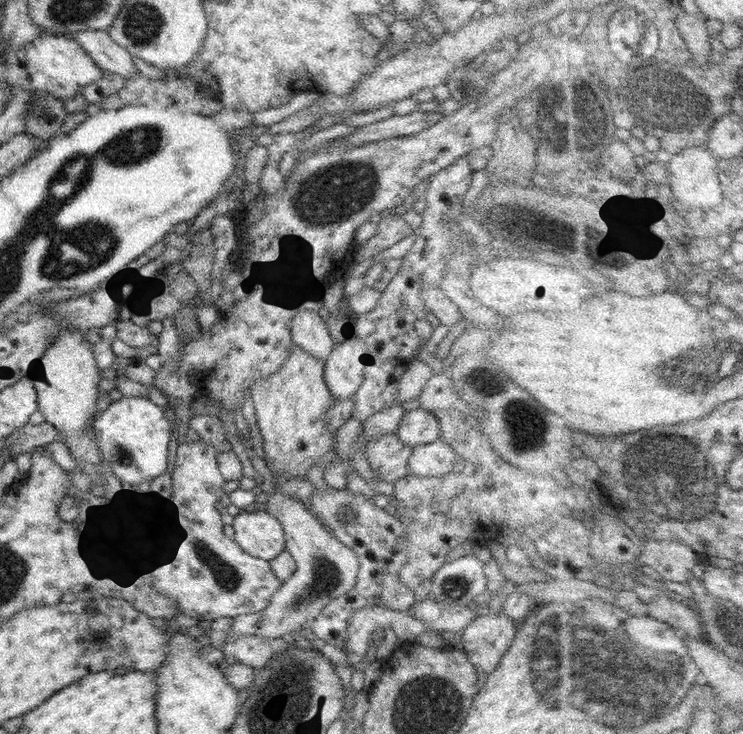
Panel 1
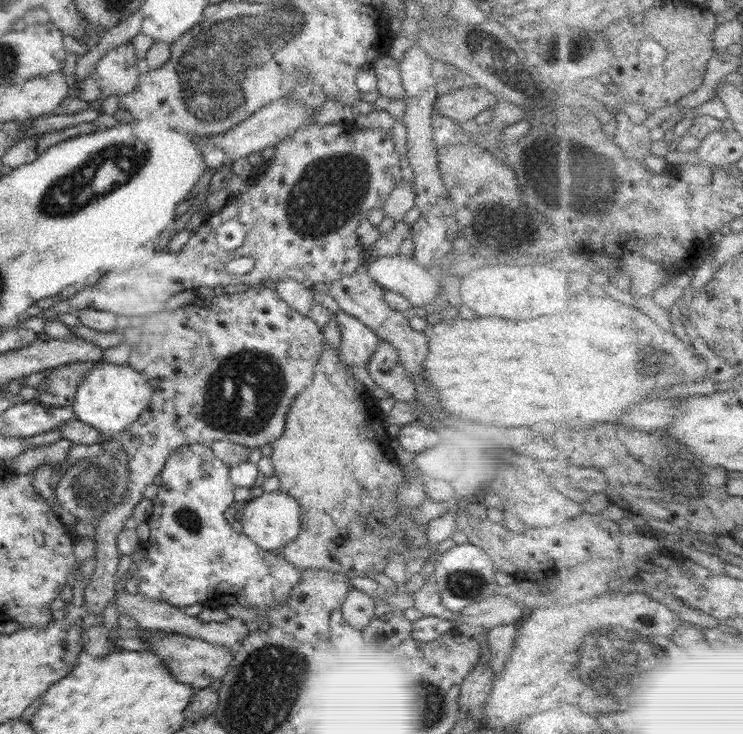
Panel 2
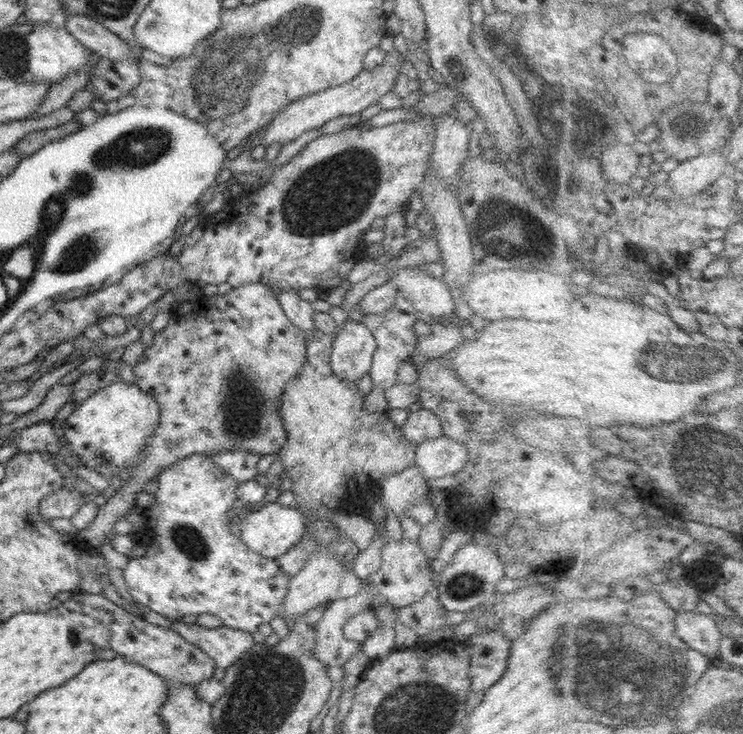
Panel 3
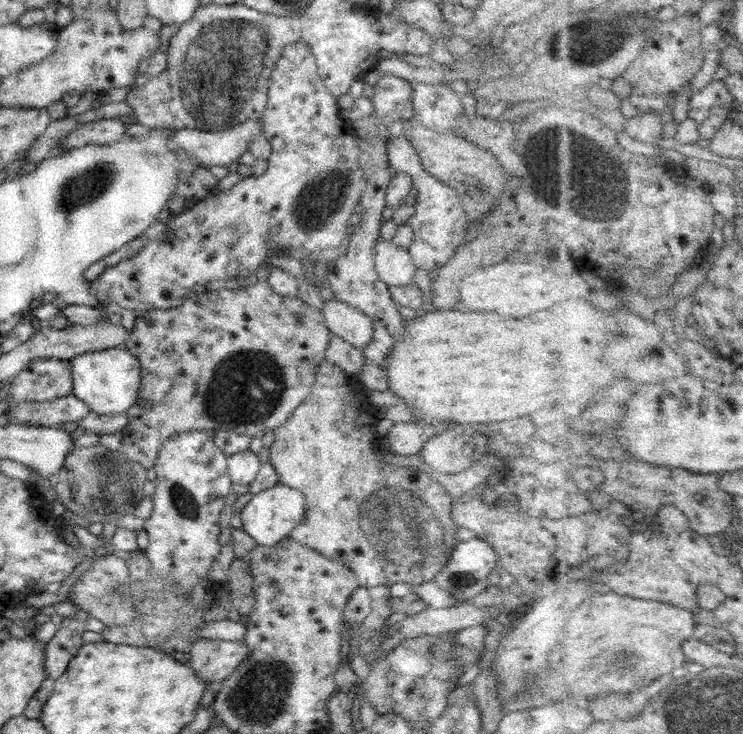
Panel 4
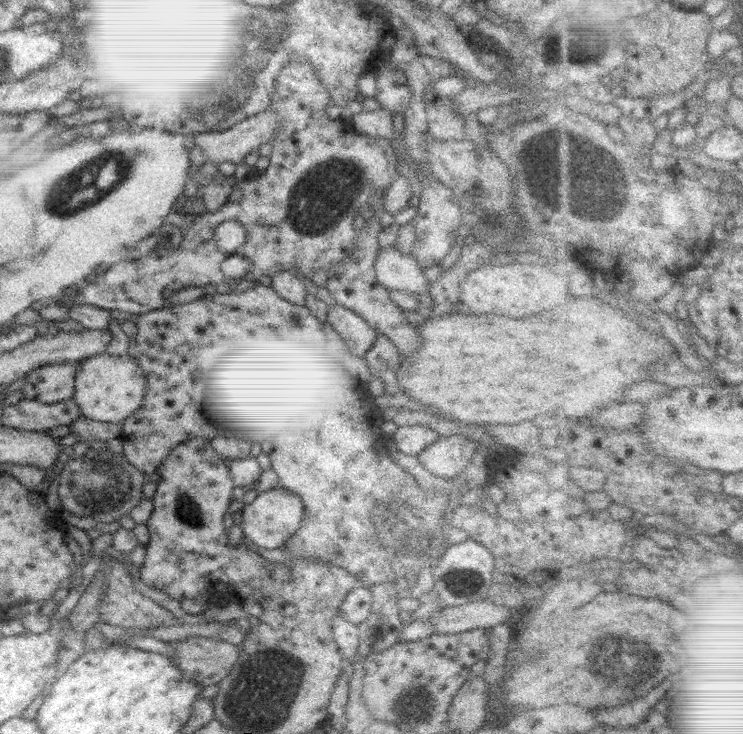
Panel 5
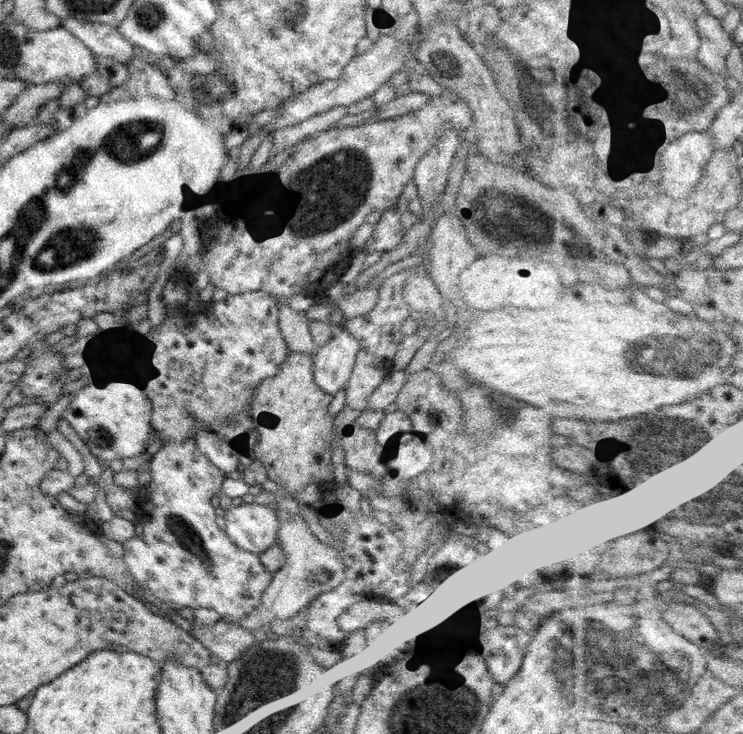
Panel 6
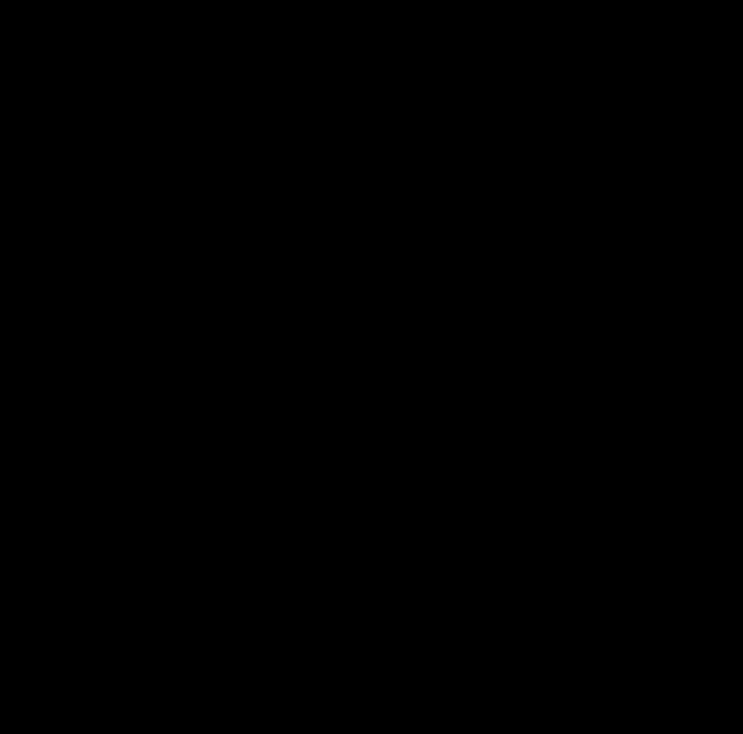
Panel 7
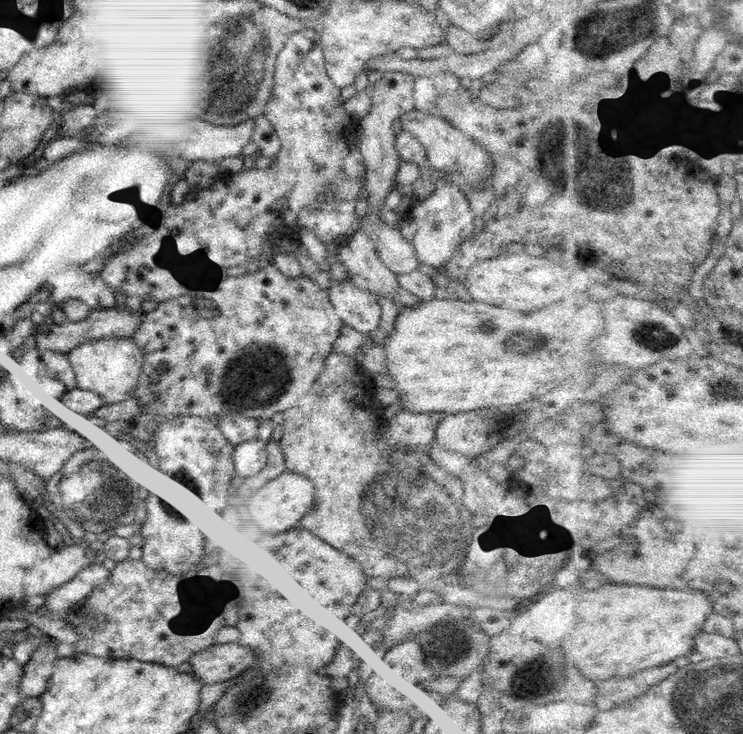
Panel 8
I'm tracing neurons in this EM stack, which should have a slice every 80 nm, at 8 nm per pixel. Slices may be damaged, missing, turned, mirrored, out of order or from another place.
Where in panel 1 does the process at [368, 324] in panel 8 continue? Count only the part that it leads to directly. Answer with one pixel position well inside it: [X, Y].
[345, 366]

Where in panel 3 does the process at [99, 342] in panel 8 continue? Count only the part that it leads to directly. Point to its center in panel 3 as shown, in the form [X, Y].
[108, 428]

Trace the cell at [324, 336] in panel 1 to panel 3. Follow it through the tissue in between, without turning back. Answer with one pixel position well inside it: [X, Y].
[299, 310]

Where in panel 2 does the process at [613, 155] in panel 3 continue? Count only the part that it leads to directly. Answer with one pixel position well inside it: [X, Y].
[636, 140]

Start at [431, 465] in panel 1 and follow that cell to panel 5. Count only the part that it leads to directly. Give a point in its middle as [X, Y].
[450, 455]

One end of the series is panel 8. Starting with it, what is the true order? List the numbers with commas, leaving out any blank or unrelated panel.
8, 4, 5, 2, 3, 6, 1

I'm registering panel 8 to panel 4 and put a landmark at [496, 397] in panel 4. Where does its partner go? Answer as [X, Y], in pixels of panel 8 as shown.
[507, 385]

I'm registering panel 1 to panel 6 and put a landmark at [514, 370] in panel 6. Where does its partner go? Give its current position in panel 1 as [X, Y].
[534, 373]

